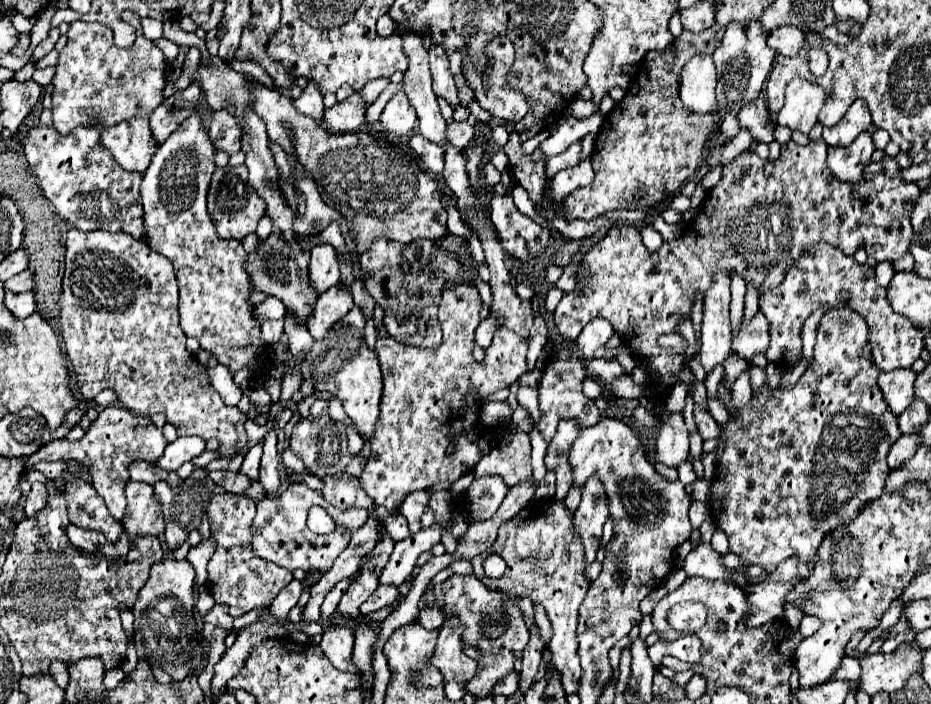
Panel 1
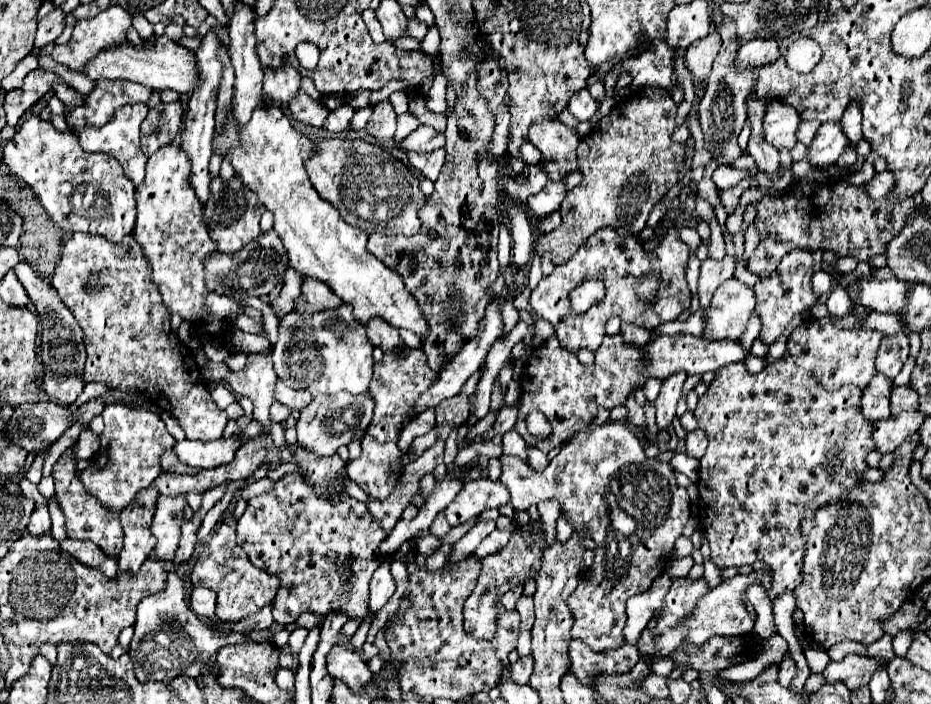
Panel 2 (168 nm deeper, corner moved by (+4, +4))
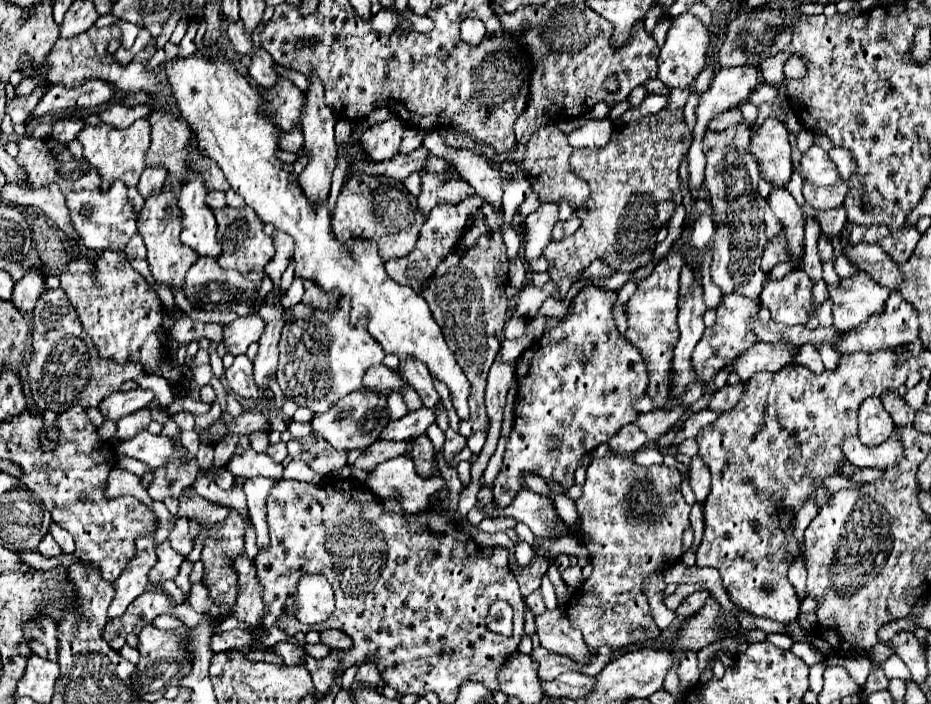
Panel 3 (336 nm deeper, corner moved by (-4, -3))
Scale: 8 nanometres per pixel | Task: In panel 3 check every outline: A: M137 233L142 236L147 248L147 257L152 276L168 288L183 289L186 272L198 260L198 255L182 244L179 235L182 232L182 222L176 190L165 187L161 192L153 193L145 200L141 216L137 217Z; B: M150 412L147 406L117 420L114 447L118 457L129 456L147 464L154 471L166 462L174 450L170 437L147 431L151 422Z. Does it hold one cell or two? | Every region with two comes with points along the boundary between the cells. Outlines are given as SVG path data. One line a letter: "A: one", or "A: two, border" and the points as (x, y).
A: one
B: two, border (146, 431), (142, 430), (125, 440), (116, 439)

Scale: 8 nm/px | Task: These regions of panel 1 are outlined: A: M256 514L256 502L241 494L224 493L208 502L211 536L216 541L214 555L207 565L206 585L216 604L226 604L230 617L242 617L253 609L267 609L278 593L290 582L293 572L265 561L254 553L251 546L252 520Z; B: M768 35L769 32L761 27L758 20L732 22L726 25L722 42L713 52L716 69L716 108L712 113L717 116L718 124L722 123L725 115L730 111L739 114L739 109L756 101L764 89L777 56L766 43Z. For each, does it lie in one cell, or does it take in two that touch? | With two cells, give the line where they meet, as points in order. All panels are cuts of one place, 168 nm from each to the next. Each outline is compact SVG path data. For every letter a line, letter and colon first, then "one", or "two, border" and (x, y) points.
A: one
B: one

